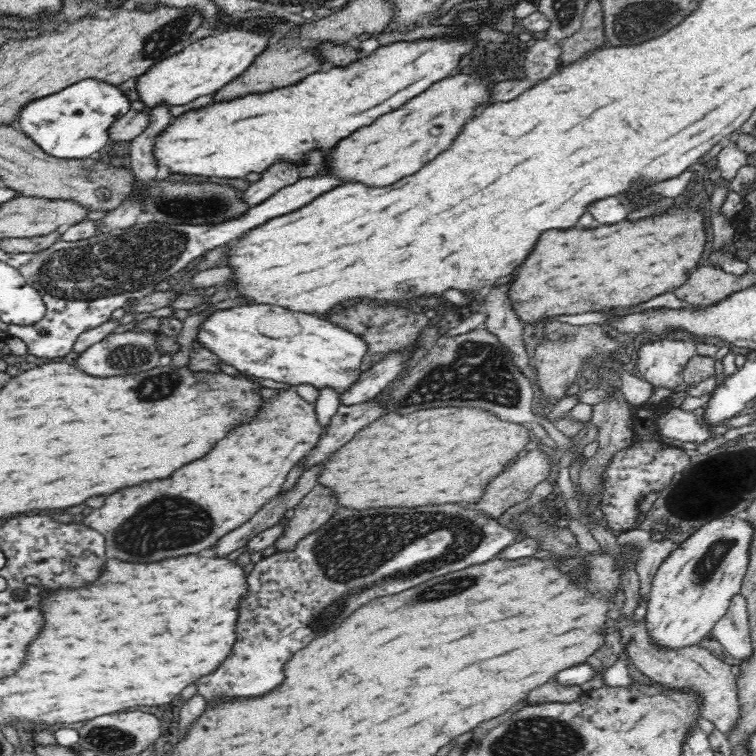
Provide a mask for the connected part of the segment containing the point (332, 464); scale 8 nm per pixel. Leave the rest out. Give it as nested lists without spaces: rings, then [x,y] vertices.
[[[430,408],[414,414],[386,414],[362,428],[346,446],[342,446],[318,476],[318,484],[328,486],[338,496],[338,504],[354,510],[374,506],[430,506],[478,502],[488,482],[496,478],[504,466],[520,452],[536,442],[527,424],[510,424],[480,408]]]

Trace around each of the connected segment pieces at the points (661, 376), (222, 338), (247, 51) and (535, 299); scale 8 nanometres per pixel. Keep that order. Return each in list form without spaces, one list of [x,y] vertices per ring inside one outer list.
[[[660,336],[657,342],[646,343],[638,350],[638,369],[641,378],[656,388],[676,388],[683,384],[683,371],[686,364],[697,354],[696,342],[665,339]]]
[[[260,304],[238,306],[238,308],[212,313],[201,324],[196,340],[221,361],[234,366],[240,373],[248,372],[248,375],[252,374],[256,378],[284,382],[292,388],[300,384],[310,384],[318,390],[334,388],[339,395],[346,392],[350,385],[358,381],[363,374],[360,364],[369,350],[362,338],[349,330],[336,326],[328,319],[324,320],[324,318],[316,318],[310,314],[286,310],[282,306],[266,306],[266,304],[264,306]]]
[[[246,25],[192,41],[182,52],[165,58],[141,74],[135,83],[138,99],[149,108],[158,104],[182,106],[200,96],[208,96],[240,76],[268,47],[269,30],[248,30]]]
[[[691,204],[686,208],[671,207],[660,215],[650,215],[642,220],[600,225],[592,230],[548,230],[514,274],[512,286],[508,286],[512,309],[523,322],[538,323],[544,317],[554,315],[628,308],[678,288],[688,280],[692,270],[698,268],[698,262],[704,256],[704,219],[700,209]]]

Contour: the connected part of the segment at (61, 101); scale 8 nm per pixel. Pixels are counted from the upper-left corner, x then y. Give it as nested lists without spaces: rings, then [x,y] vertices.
[[[84,78],[56,94],[30,100],[22,106],[17,121],[24,134],[46,154],[62,159],[85,159],[97,156],[99,150],[110,144],[108,130],[130,110],[130,103],[118,86],[97,78]]]

